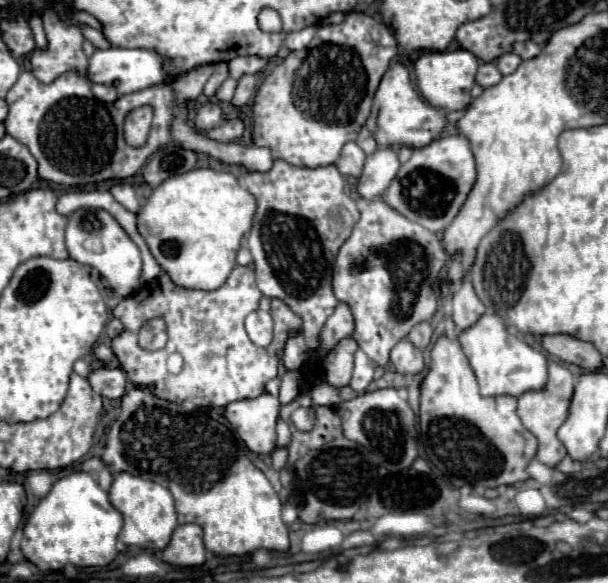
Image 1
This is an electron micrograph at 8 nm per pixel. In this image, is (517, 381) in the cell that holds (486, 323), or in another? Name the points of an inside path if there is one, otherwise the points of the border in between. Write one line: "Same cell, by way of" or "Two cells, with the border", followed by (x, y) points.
Same cell, by way of (495, 329), (494, 379), (517, 383)

